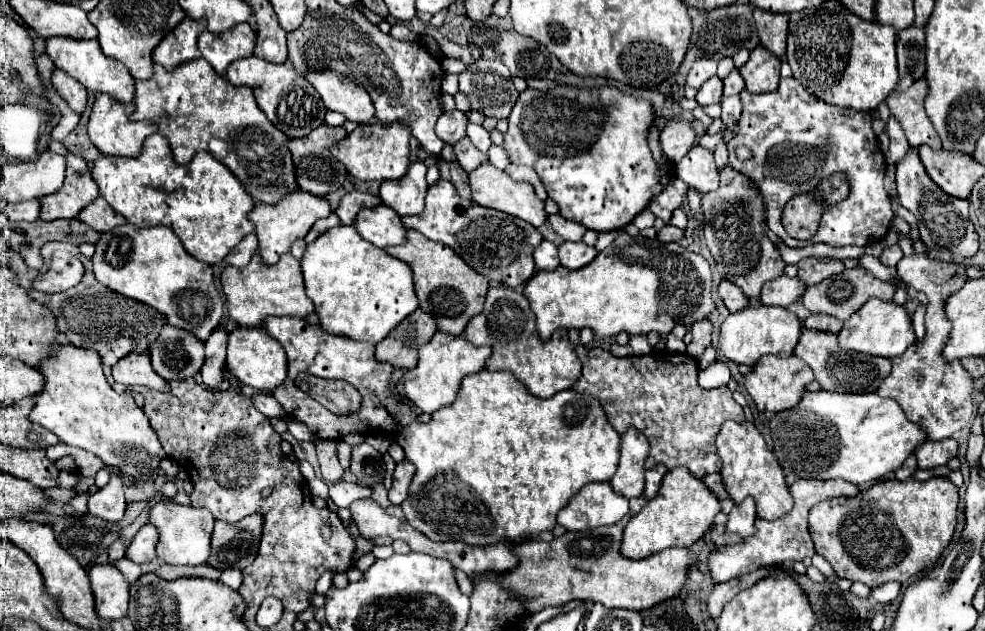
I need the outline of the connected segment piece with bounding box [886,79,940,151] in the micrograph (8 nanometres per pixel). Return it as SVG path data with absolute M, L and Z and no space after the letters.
M918 79L918 83L912 83L906 91L892 93L886 103L890 107L890 113L898 119L902 125L906 139L912 147L920 147L922 143L928 143L930 149L940 149L938 135L930 123L930 119L924 113L924 97L926 97L926 81Z

